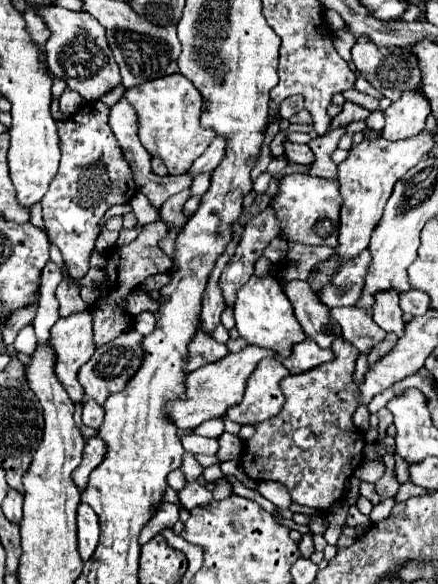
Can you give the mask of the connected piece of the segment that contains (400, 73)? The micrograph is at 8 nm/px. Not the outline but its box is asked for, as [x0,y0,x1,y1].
[352,37,420,101]

